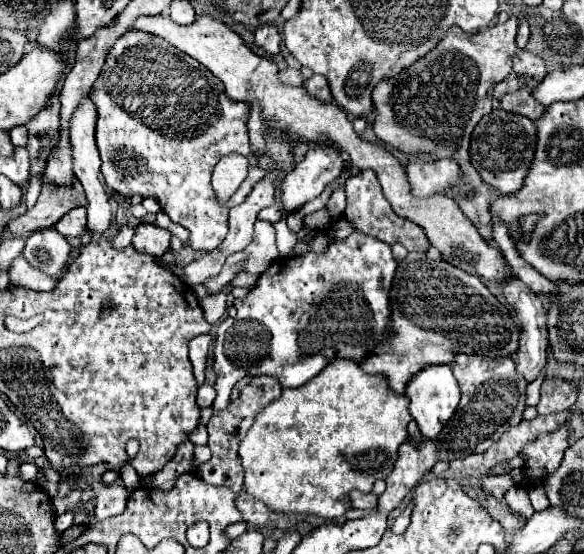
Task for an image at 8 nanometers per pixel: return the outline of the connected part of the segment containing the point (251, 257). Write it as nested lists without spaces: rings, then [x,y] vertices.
[[[257,221],[251,245],[247,245],[247,249],[243,249],[241,253],[229,255],[221,273],[215,279],[209,279],[205,287],[209,291],[219,291],[225,283],[229,283],[241,271],[251,275],[261,275],[277,259],[279,259],[279,249],[275,243],[273,225],[269,221]]]

